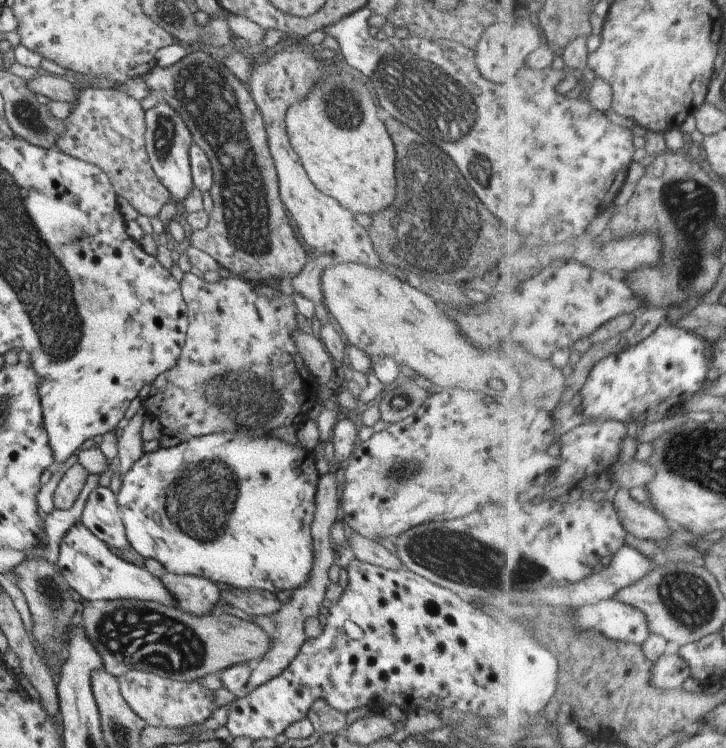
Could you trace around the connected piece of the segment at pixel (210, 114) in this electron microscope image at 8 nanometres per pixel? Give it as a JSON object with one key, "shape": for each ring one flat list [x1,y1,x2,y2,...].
{"shape":[[207,49,189,52,180,62,168,68,155,65,143,78,160,100,173,106,180,114,191,132,193,142,206,152,212,166,213,183,210,194,213,210,209,214,206,228,192,231,191,244,210,254,221,267,244,281,267,284,271,279,296,277,310,258,304,251,304,246,298,242,286,216,286,206,280,198,277,170,270,154,265,124,248,85,240,82,220,62,219,57]]}

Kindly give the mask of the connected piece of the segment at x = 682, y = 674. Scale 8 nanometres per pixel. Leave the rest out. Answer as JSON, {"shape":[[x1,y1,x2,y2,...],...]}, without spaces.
{"shape":[[680,654,664,655,654,667,651,682,664,690,678,690,692,676,692,668]]}

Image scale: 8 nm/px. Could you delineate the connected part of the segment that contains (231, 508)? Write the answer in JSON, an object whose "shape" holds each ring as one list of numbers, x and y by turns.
{"shape":[[218,430,201,436,188,436,186,440,169,448,160,447,150,453,144,453,121,480,122,485,117,495,118,508,124,525,129,545,144,558,158,560,166,572,178,575,194,575,212,582,228,584,232,588,242,590,261,590,277,594,281,591,296,590,310,580,312,564,314,564,314,540,310,532,314,513,316,512,316,489,320,474,316,468,315,456,299,443,289,444,270,436,246,434,242,430]]}

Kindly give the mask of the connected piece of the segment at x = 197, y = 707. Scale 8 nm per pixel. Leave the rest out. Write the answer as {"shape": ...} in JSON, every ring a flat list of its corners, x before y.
{"shape":[[128,671,119,676,119,689,124,700,150,726,184,729,202,724,219,708,214,702,214,691,197,681,175,681,152,673]]}

